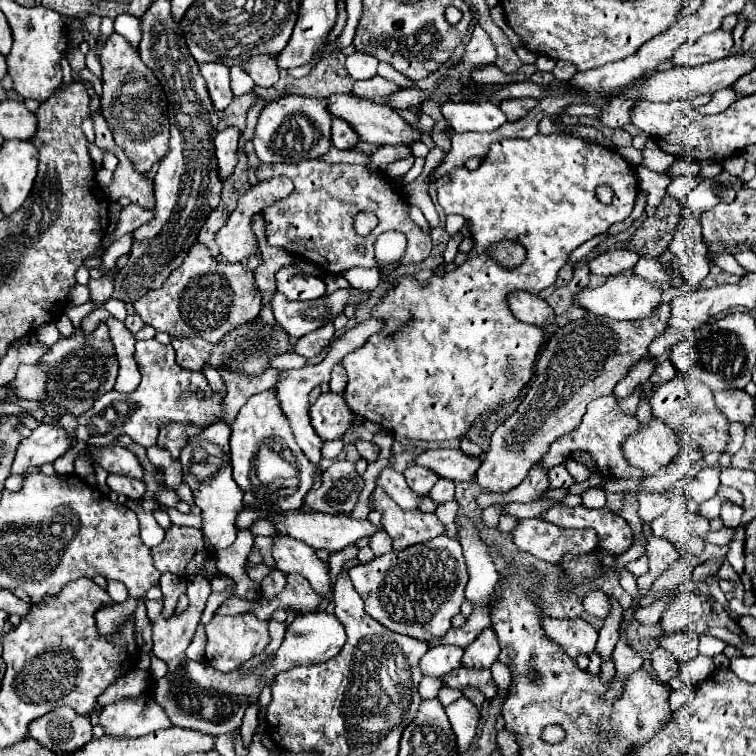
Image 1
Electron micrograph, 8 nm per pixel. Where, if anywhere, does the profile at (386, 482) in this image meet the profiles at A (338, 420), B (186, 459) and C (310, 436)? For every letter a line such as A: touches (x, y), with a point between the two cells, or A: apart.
A: apart
B: apart
C: apart

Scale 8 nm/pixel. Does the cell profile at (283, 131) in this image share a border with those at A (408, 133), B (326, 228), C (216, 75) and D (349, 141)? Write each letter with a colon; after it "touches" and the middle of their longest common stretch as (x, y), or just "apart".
A: touches (329, 108)
B: touches (290, 162)
C: apart
D: touches (330, 132)

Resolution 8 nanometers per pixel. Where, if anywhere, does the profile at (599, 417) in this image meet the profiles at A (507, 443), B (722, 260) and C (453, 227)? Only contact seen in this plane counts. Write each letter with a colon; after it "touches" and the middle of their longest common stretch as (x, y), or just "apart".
A: touches (585, 414)
B: apart
C: apart

